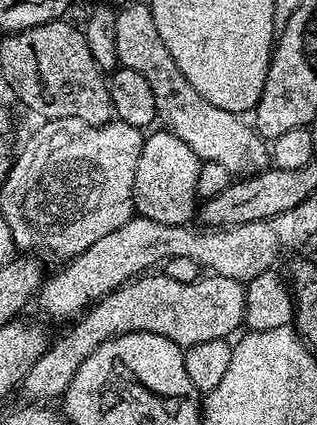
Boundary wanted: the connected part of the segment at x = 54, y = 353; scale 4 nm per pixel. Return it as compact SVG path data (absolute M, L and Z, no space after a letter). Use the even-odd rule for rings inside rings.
M141 275L125 282L92 307L84 310L79 319L72 322L73 329L67 330L58 341L56 338L45 353L39 355L39 359L35 359L35 367L27 371L19 386L19 393L25 396L26 402L49 403L52 402L49 401L52 397L60 398L75 375L75 371L83 363L83 359L87 359L87 355L91 355L95 347L99 347L104 341L110 341L118 333L154 333L171 339L171 343L188 347L232 338L238 332L236 329L242 328L245 319L245 287L242 282L216 275L201 275L191 283L179 283L179 279L171 279L164 275L149 276L151 275Z

